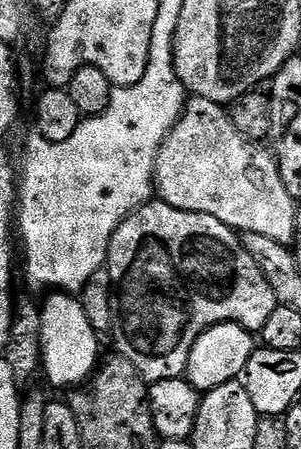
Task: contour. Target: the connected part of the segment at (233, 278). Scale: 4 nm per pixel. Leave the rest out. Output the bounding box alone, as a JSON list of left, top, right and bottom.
[105,200,279,384]

